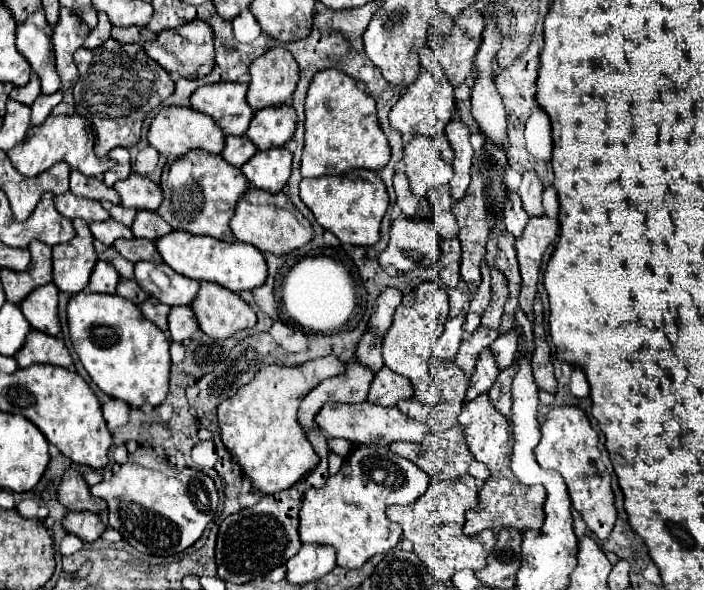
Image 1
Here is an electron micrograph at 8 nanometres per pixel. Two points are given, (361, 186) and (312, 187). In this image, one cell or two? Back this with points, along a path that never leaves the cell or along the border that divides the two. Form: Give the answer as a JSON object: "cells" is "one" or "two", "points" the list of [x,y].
{"cells":"one","points":[[336,201]]}

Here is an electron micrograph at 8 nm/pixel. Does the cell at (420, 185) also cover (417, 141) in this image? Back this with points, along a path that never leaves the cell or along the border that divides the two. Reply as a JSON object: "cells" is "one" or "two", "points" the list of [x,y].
{"cells":"one","points":[[417,164]]}

